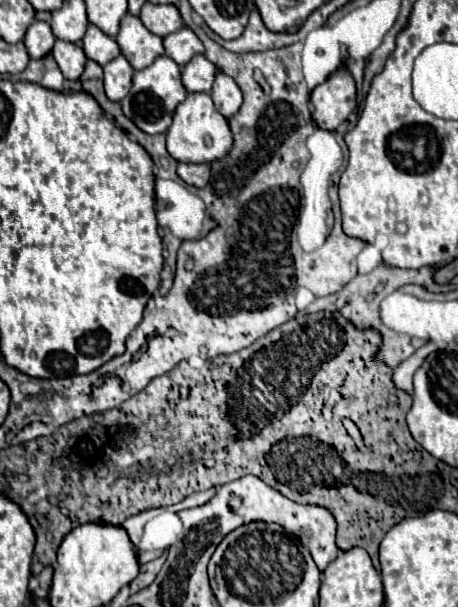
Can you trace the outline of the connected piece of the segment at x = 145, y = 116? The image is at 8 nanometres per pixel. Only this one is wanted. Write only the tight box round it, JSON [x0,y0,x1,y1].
[121,56,187,134]

